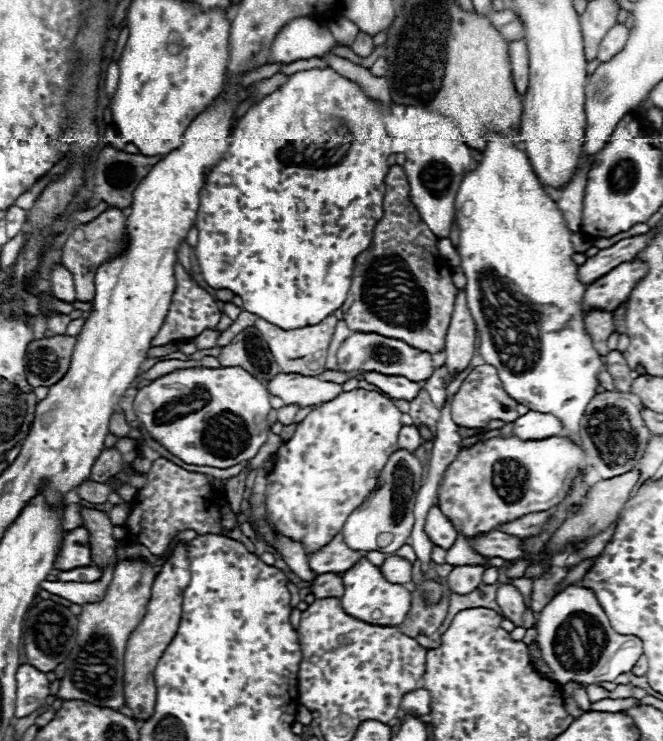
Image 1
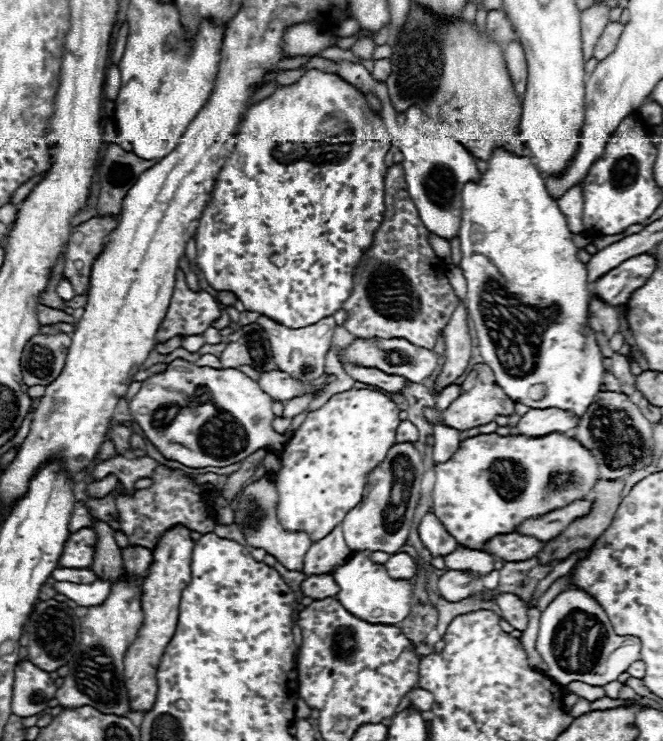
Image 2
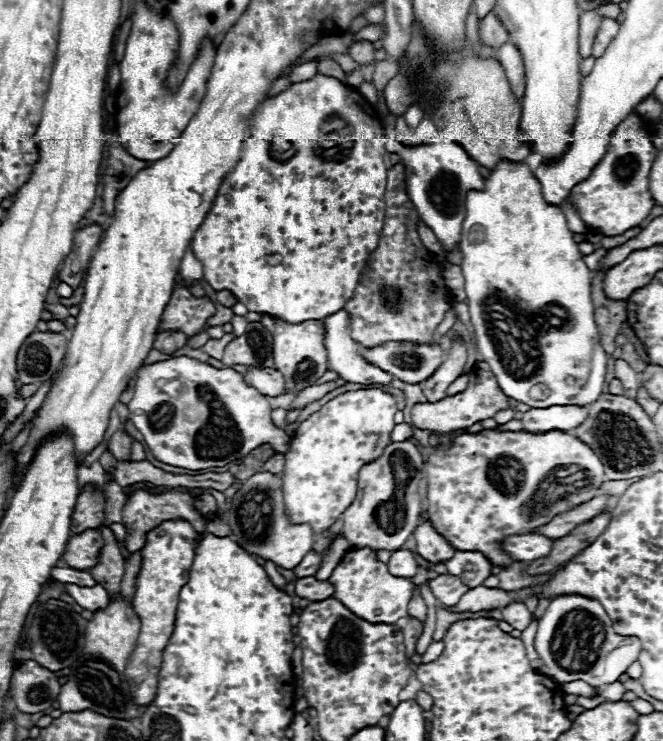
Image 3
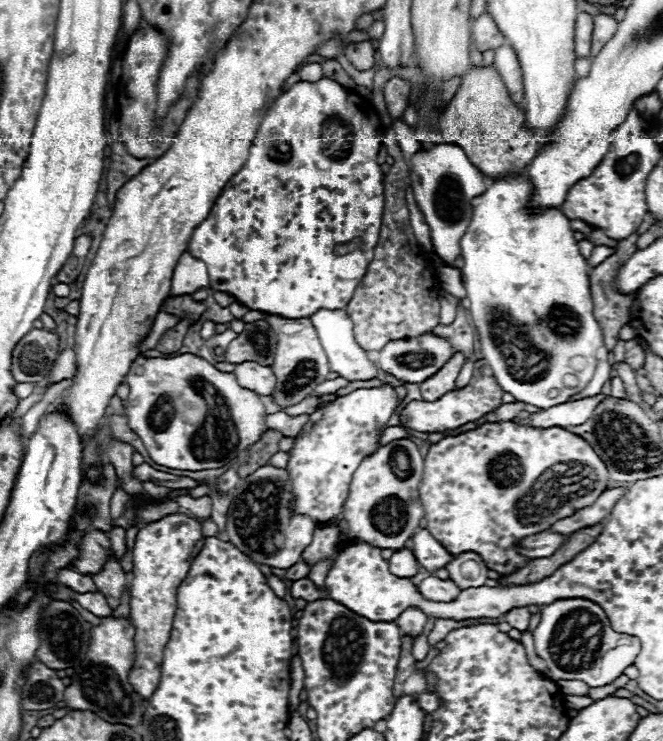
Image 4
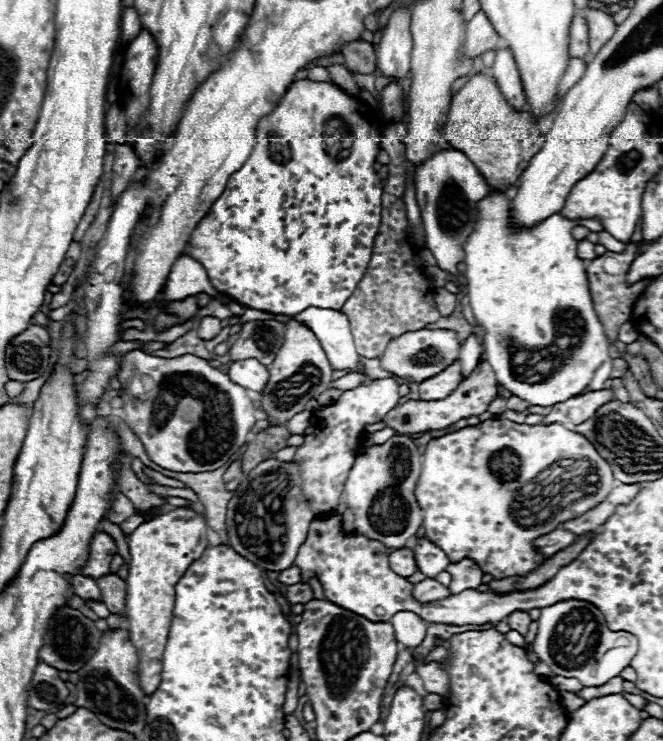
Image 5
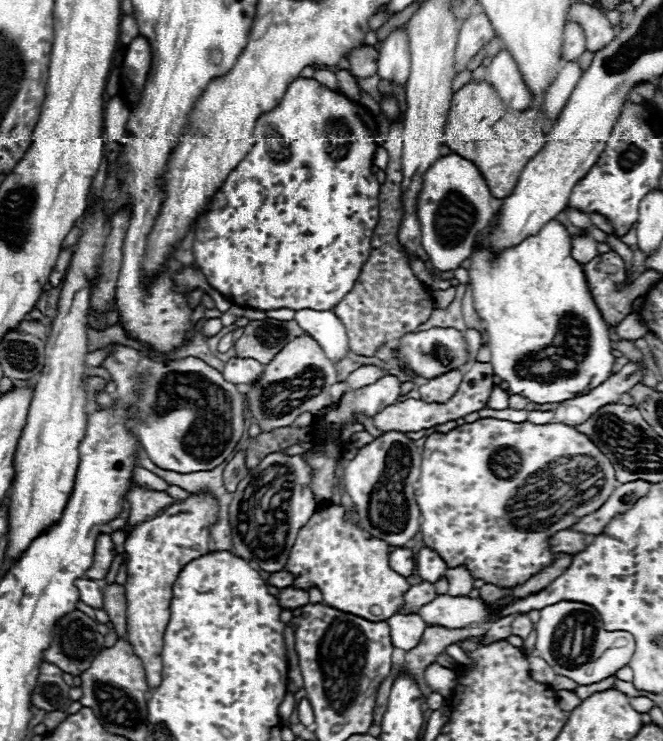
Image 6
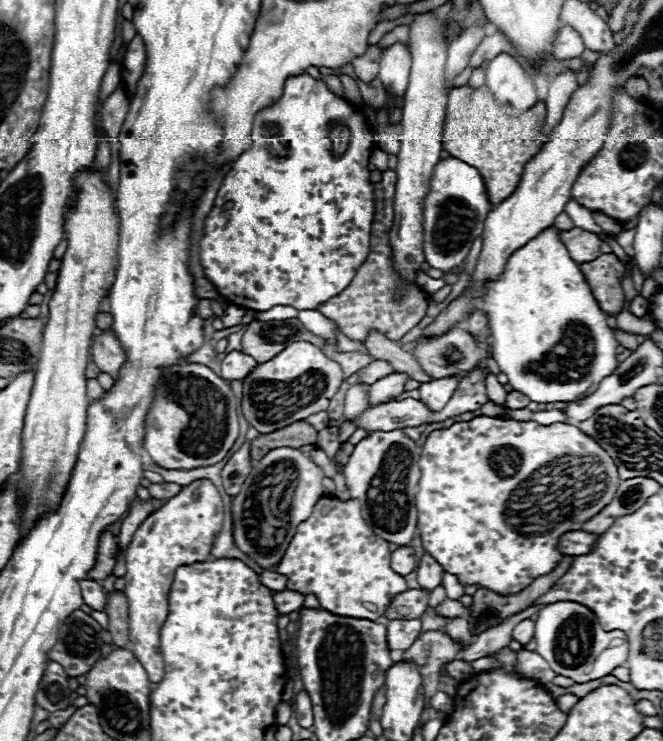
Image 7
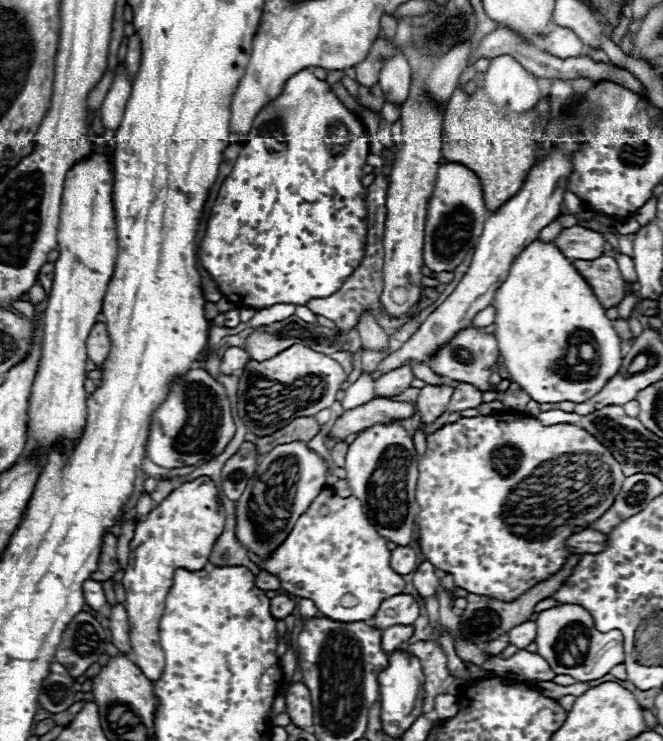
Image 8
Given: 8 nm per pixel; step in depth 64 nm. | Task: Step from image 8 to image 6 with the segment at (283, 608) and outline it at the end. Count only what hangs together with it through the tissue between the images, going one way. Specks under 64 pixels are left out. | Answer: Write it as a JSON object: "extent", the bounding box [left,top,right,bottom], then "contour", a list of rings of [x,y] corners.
{"extent":[278,586,308,608],"contour":[[[292,586],[282,588],[280,596],[278,596],[278,602],[284,608],[298,608],[302,604],[308,604],[308,590],[304,590],[304,588],[292,588]]]}

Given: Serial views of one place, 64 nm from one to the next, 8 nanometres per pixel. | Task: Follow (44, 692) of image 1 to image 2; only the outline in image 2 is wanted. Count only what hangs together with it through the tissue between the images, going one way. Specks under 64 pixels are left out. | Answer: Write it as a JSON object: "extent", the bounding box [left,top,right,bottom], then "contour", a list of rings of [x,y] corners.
{"extent":[12,662,56,718],"contour":[[[20,662],[14,676],[12,712],[20,718],[44,712],[56,694],[54,680],[30,662]]]}

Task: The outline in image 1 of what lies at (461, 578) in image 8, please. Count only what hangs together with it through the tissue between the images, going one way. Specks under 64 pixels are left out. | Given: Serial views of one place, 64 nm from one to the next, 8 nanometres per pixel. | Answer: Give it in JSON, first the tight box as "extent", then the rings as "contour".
{"extent":[438,436,588,538],"contour":[[[550,436],[544,440],[520,440],[520,438],[490,438],[486,442],[476,442],[468,450],[460,450],[458,458],[450,464],[444,482],[438,488],[438,506],[454,522],[454,528],[472,538],[480,532],[490,532],[498,528],[500,522],[512,522],[518,516],[530,512],[544,512],[554,508],[564,500],[570,490],[576,468],[588,468],[584,452],[572,444],[568,438]]]}

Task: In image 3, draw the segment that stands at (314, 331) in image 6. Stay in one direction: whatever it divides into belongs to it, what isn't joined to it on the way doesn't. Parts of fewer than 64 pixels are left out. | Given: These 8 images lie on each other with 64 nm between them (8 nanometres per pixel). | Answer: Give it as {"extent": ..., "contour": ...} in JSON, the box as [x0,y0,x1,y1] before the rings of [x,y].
{"extent":[324,309,394,386],"contour":[[[342,309],[324,318],[326,322],[326,348],[330,366],[346,380],[356,384],[384,384],[390,386],[394,376],[382,372],[378,366],[368,364],[360,356],[360,344],[350,336],[350,316]]]}

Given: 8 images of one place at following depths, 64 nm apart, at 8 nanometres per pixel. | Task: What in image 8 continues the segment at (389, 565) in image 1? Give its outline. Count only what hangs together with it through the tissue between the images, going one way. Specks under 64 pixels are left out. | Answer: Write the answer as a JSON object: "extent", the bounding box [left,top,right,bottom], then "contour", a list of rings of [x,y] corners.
{"extent":[390,546,418,574],"contour":[[[406,546],[406,548],[392,550],[390,564],[392,564],[392,570],[398,572],[398,574],[410,574],[410,572],[414,572],[416,566],[418,566],[418,558],[416,558],[414,548]]]}

